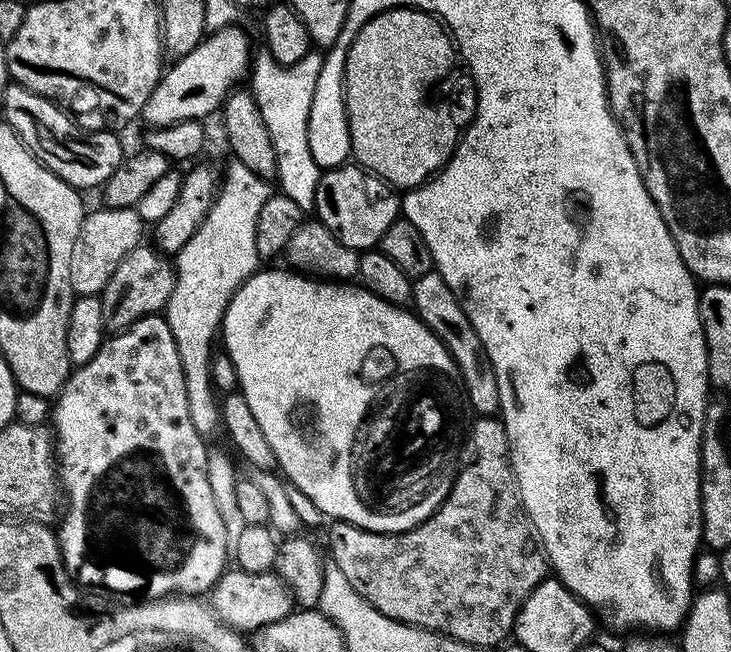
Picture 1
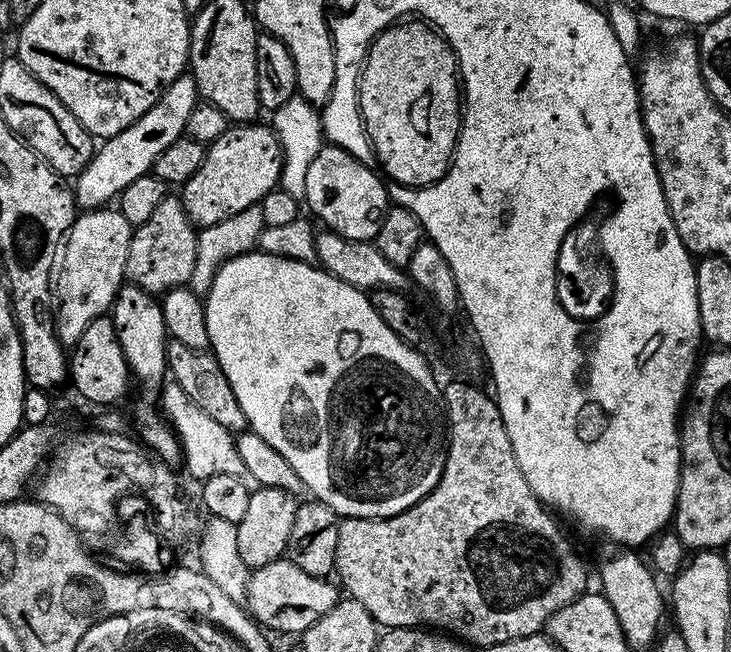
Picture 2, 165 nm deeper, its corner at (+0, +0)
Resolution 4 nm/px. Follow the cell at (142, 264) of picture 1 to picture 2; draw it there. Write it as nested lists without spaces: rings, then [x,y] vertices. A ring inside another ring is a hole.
[[[179,195],[164,196],[154,214],[150,214],[146,222],[135,225],[130,238],[130,250],[126,254],[125,281],[153,294],[191,285],[194,262],[198,258],[196,233],[197,229],[184,213],[184,204]]]

